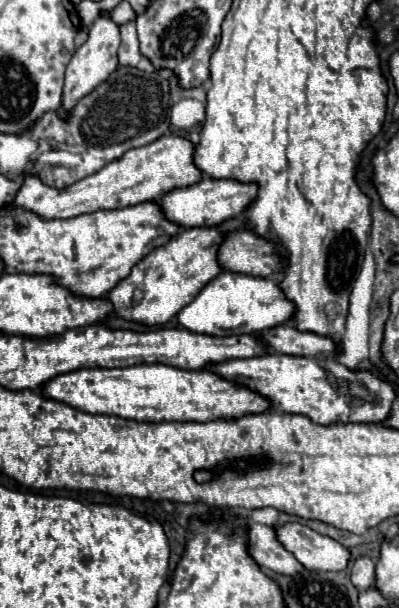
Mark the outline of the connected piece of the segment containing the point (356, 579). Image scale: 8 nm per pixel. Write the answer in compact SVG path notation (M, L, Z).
M358 558L352 566L350 580L358 590L368 590L374 584L374 562L370 558Z

